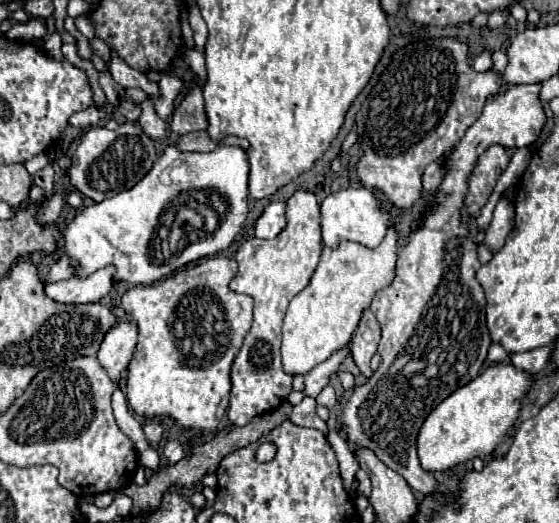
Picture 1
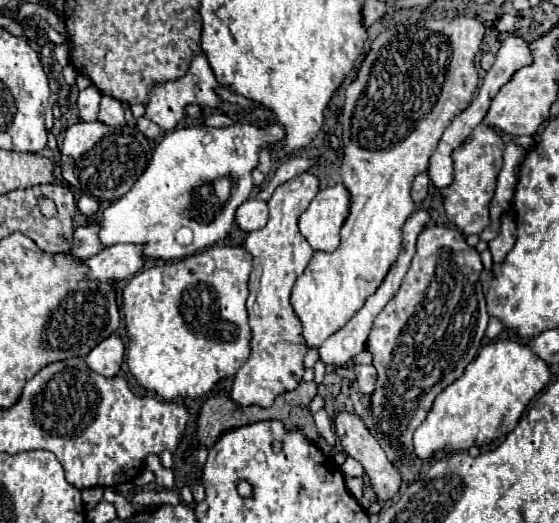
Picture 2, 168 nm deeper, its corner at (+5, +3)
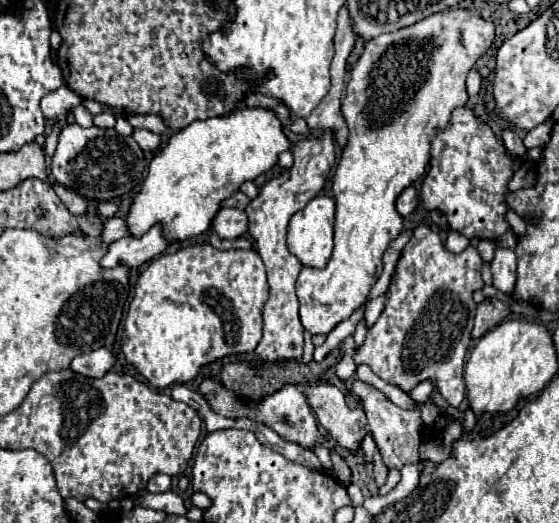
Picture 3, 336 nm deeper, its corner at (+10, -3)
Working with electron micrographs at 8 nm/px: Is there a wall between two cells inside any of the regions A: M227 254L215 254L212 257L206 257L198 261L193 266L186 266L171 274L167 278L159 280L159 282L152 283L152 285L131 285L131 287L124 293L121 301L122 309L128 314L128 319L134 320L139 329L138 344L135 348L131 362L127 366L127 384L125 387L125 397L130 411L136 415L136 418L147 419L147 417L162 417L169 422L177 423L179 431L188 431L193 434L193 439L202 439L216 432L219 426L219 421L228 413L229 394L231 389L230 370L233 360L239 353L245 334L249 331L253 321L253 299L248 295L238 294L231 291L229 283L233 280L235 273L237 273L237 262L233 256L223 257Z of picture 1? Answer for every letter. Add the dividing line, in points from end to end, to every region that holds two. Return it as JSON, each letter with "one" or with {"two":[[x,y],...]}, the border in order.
{"A":"one"}

